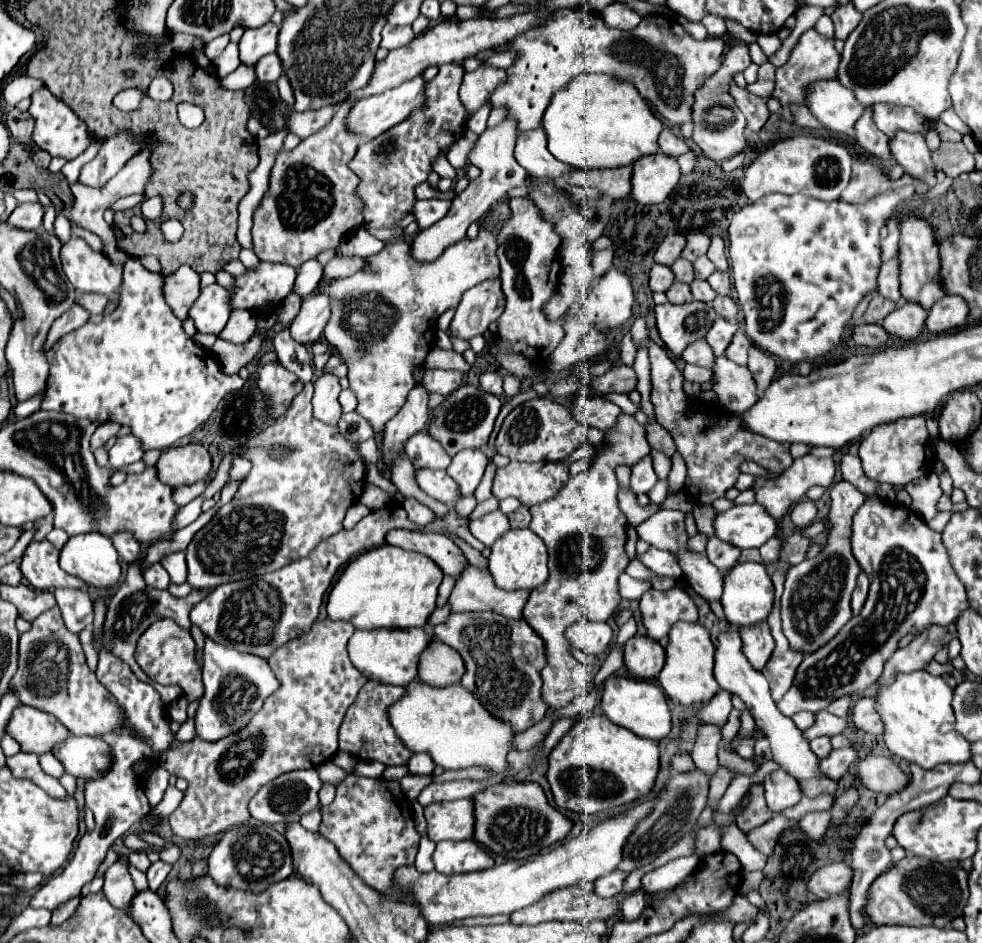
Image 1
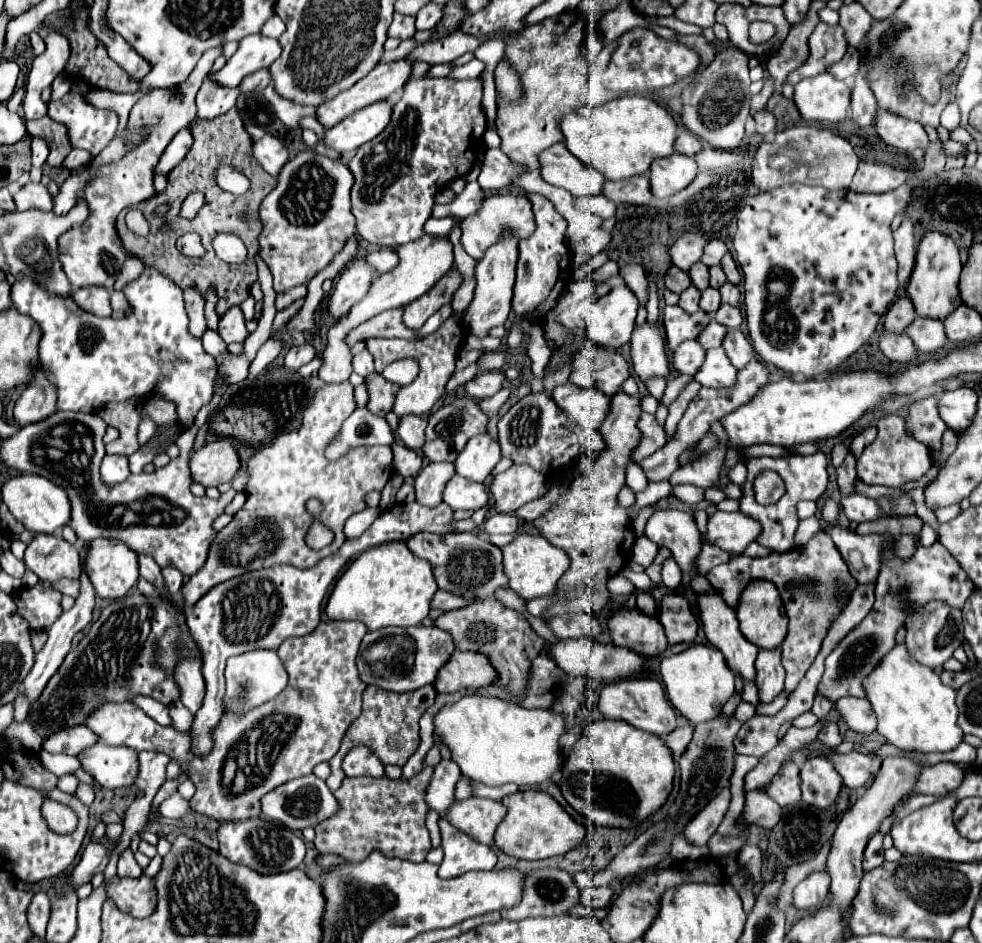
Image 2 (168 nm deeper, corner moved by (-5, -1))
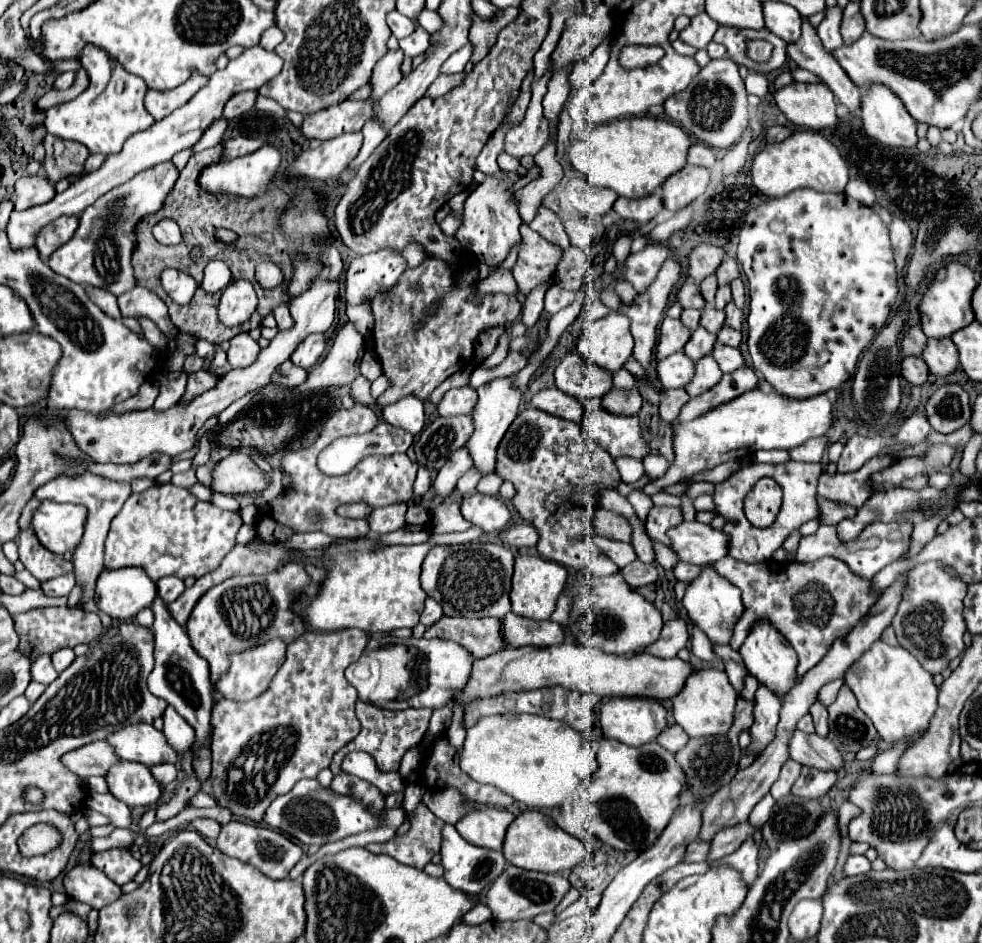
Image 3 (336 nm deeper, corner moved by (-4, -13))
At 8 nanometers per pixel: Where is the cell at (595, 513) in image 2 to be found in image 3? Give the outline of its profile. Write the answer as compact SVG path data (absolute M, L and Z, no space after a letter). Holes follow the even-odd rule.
M636 387L632 391L612 389L612 391L608 391L608 395L602 397L602 407L612 415L632 417L632 415L638 415L638 411L642 407L642 397Z

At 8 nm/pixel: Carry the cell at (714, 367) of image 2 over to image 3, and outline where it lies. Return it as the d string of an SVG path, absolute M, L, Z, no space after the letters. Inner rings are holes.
M706 355L704 359L696 361L696 375L694 375L694 379L688 383L686 393L688 393L690 397L696 397L696 395L700 395L700 393L712 389L720 379L722 379L722 371L720 371L716 359L714 359L712 355Z

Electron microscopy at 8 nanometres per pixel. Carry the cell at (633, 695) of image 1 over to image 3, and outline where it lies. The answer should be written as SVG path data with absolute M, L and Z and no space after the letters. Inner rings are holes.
M612 697L606 699L600 707L600 725L604 731L604 737L622 741L630 747L640 747L646 743L652 743L666 727L668 711L662 707L662 703L646 697Z

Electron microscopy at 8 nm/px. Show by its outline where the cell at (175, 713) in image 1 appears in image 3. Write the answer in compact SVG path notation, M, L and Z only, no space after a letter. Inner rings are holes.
M168 707L162 715L164 719L164 735L168 745L174 747L174 751L178 753L178 757L184 757L190 753L190 747L194 743L194 729L188 727L188 723L184 723L184 719L180 719L180 715L176 715L176 711L172 707Z

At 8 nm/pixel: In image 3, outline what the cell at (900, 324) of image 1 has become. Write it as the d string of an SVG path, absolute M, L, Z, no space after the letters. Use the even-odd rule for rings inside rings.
M950 337L944 339L928 339L922 359L926 361L930 373L934 375L950 375L958 367L956 359L956 345Z

